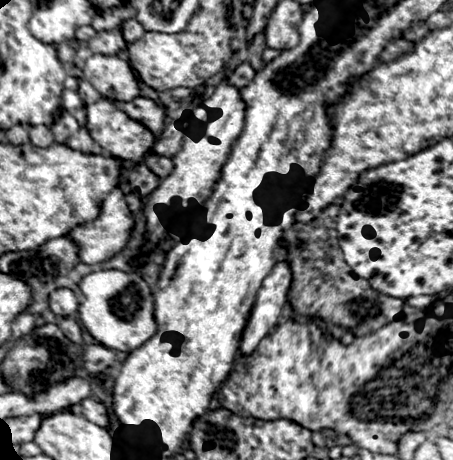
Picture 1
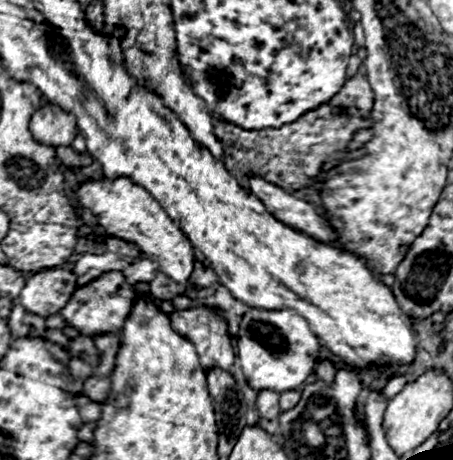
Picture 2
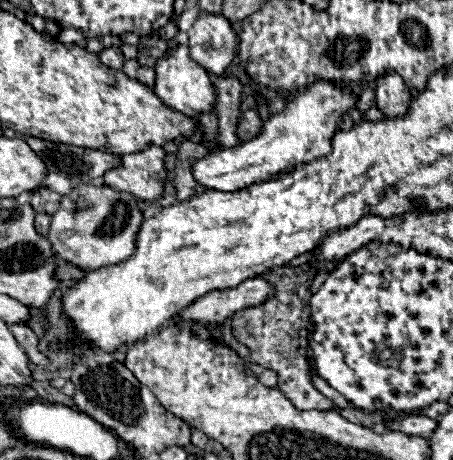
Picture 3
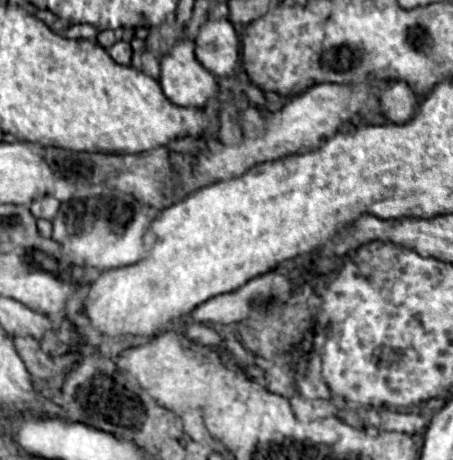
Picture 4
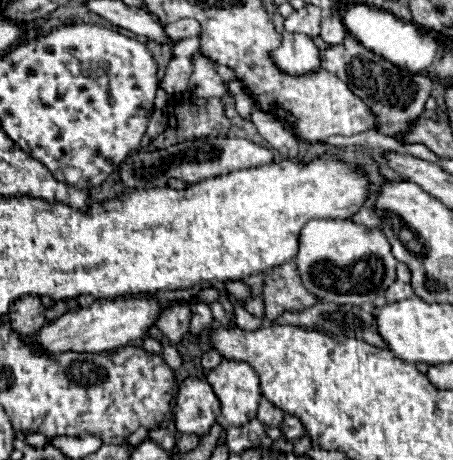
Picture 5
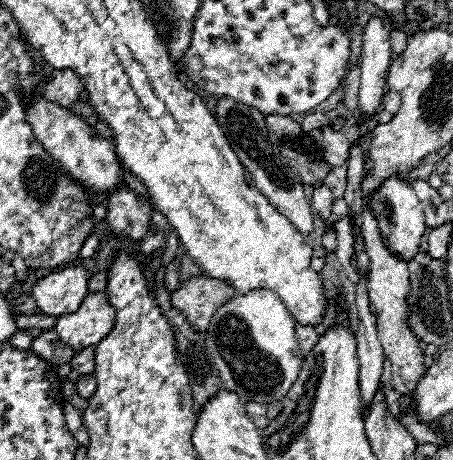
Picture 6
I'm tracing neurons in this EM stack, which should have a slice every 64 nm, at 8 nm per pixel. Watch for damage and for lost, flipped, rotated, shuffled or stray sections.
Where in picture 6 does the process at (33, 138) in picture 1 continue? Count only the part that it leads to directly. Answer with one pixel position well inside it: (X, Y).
(86, 385)

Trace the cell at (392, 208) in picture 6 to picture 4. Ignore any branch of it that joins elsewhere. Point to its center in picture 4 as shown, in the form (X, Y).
(196, 430)

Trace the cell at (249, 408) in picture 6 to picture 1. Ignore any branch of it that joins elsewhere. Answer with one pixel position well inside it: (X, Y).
(64, 302)

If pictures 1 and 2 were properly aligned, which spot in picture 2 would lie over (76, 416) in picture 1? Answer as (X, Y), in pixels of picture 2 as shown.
(382, 416)

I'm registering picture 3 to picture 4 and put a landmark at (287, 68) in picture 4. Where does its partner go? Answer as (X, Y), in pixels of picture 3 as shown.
(286, 63)

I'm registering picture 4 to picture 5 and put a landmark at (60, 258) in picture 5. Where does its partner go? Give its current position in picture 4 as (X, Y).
(383, 166)

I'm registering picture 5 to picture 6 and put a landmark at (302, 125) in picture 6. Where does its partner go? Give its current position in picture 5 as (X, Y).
(161, 108)

